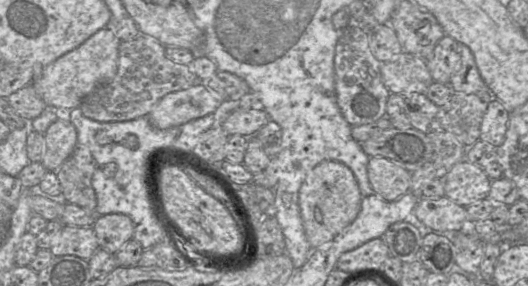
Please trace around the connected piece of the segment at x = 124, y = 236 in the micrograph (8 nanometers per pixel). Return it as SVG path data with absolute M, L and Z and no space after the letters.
M111 213L97 216L92 226L99 249L115 254L133 239L135 224L129 216Z

